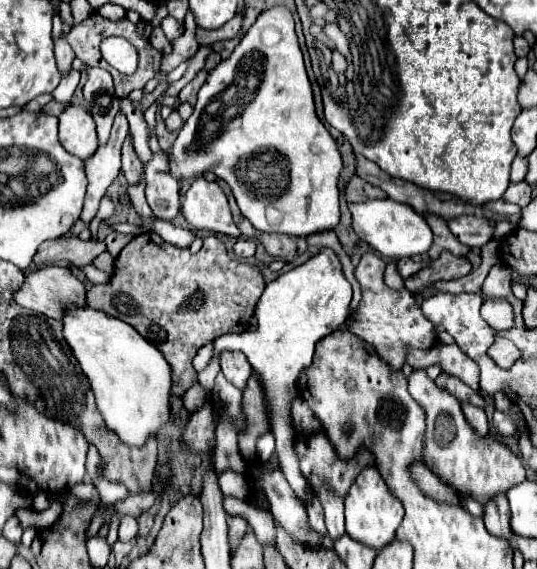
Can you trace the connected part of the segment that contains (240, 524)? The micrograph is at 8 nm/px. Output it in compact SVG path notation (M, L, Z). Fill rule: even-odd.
M237 515L237 517L229 517L227 519L227 525L229 525L229 547L235 549L239 537L243 537L243 533L247 529L247 521Z

